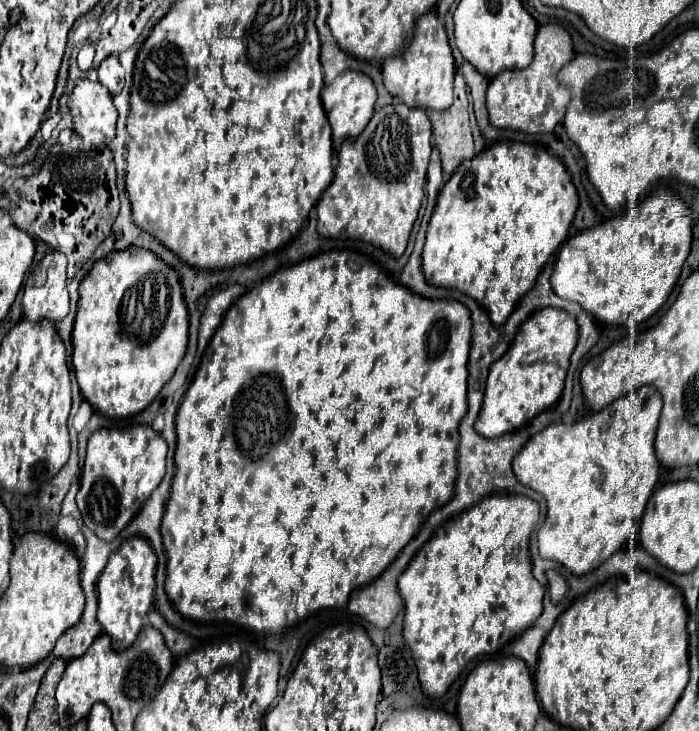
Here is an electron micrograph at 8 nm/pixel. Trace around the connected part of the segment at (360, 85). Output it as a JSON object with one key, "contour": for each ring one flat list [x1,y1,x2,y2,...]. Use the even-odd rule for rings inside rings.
{"contour":[[348,71,340,73,330,85,324,87,322,91,322,103,324,111,328,115,334,139,346,139,346,137,356,137,364,131,368,121,374,115,374,105,376,105,376,87,374,81,358,71]]}

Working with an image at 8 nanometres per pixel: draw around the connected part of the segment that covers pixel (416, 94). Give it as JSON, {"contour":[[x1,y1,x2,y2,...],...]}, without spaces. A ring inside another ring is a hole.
{"contour":[[434,11,424,13,416,25,412,39,404,53,396,57,388,57,382,63,382,77,384,87,390,95,400,97,402,103,408,107,420,107,420,109,448,109,452,105,452,83,454,83,454,57,452,49,448,45,446,29,438,21]]}

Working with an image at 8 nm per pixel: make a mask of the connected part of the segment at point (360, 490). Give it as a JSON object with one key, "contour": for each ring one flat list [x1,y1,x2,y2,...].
{"contour":[[326,251,314,257,308,257,292,267,280,267,274,275,264,278,252,291,244,293,226,313,222,325,214,333,210,341,207,355,203,355,200,367,196,371,196,377,192,385,188,387,184,401,178,409,176,415,176,435,178,435,178,449,176,449,176,475,170,491,170,499,166,503,166,513,162,521,162,537,164,537,164,549,168,555,168,565,166,565,166,595,176,607,176,611,182,617,188,619,198,619,198,621,230,621,244,625,252,631,260,633,270,633,270,635,280,635,286,627,292,627,296,621,308,617,308,613,324,607,346,607,348,597,354,589,372,583,402,551,402,547,416,535,420,523,438,507,446,505,452,499,454,493,454,483,456,483,456,473,458,473,458,463,456,463,456,453,458,453,458,425,464,419,468,411,468,401,466,401,466,381,468,381,468,353,472,345,472,319,468,309,458,303,458,301,430,301,426,297,420,297,412,293,410,289,404,289,396,279,388,277,376,263,372,263,364,253,358,251]]}

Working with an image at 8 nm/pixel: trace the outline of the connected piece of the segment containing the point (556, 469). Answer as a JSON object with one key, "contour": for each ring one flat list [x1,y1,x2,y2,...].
{"contour":[[640,387,638,391,626,393,606,409,592,413,574,423,550,423,546,429,536,433,524,449,514,457,512,469,522,485,542,493,548,503,546,523,538,531,538,549,544,559,562,563,574,575,584,575,602,565,620,545,630,539,640,527,648,497,652,495,660,463,656,461,654,437,658,419,662,413,662,397,654,387]]}

